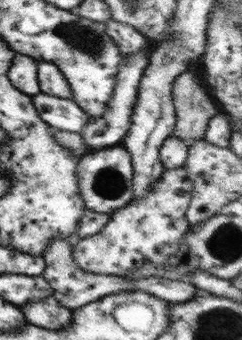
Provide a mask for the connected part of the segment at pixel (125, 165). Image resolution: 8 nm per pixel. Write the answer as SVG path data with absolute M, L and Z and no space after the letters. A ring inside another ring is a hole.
M122 144L86 152L77 162L77 177L79 193L88 210L112 215L131 202L133 166L131 154Z

